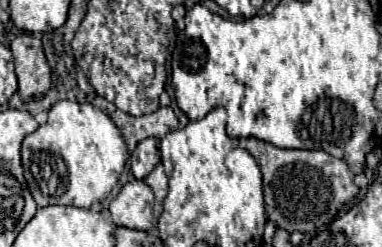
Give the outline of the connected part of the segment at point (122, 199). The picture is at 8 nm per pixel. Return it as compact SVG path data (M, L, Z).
M129 181L109 205L117 227L153 231L153 193L145 181Z

